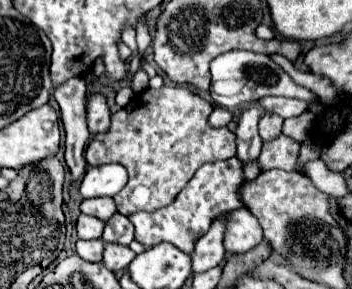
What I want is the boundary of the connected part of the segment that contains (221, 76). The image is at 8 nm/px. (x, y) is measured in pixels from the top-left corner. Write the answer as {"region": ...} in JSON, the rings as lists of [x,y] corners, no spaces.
{"region":[[[231,50],[221,56],[217,56],[211,62],[211,98],[215,104],[223,108],[235,108],[243,102],[253,102],[259,96],[289,96],[289,98],[299,98],[299,100],[315,100],[315,94],[303,86],[297,86],[289,74],[277,66],[269,56],[257,54],[257,52],[247,52],[247,50]]]}

